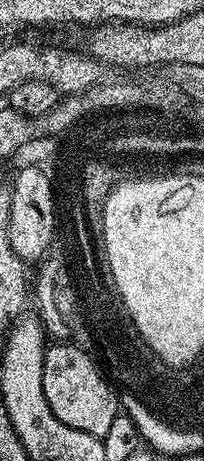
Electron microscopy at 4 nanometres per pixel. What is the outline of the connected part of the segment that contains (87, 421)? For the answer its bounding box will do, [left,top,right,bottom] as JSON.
[42,343,118,439]

